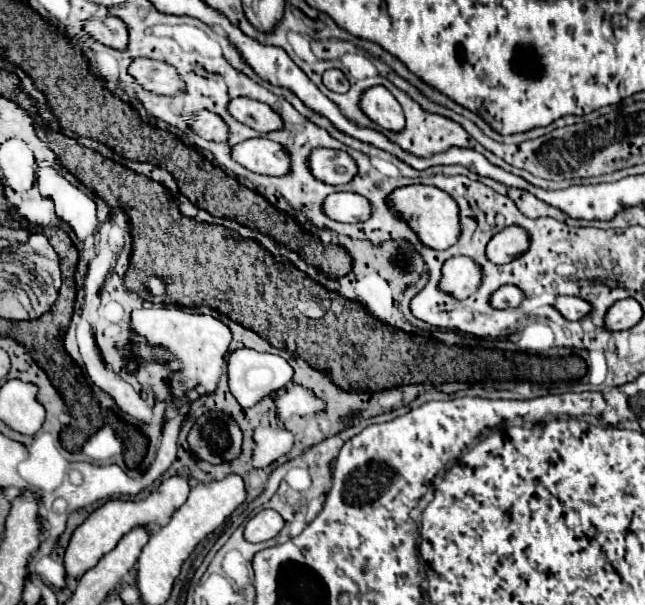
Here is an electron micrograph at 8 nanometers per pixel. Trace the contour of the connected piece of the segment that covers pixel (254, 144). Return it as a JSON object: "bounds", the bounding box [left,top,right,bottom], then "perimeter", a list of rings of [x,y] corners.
{"bounds":[232,138,290,176],"perimeter":[[[254,138],[240,142],[232,148],[232,156],[244,168],[256,174],[268,176],[286,176],[290,172],[290,154],[288,150],[268,138]]]}

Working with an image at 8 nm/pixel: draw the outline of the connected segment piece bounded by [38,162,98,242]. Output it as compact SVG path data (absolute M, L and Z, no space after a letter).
M58 162L38 164L38 186L40 194L52 198L58 218L62 218L82 242L88 242L96 228L96 202L88 196L76 178L68 178L70 172Z

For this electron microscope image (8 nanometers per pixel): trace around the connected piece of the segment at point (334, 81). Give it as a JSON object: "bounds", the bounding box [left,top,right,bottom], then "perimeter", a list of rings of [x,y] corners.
{"bounds":[324,68,350,94],"perimeter":[[[338,68],[328,70],[328,76],[324,76],[324,84],[328,86],[328,90],[340,92],[340,94],[348,92],[348,88],[350,88],[350,82],[348,82],[346,74],[342,70],[338,70]]]}

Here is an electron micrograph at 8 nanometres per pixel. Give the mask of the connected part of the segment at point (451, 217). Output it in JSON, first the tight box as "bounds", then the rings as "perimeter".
{"bounds":[388,184,460,250],"perimeter":[[[414,184],[414,186],[404,186],[392,192],[392,200],[388,200],[408,224],[412,224],[412,230],[420,236],[420,240],[434,248],[434,250],[446,250],[454,246],[460,238],[460,208],[452,196],[448,196],[444,190],[436,186],[424,186],[424,184]]]}

